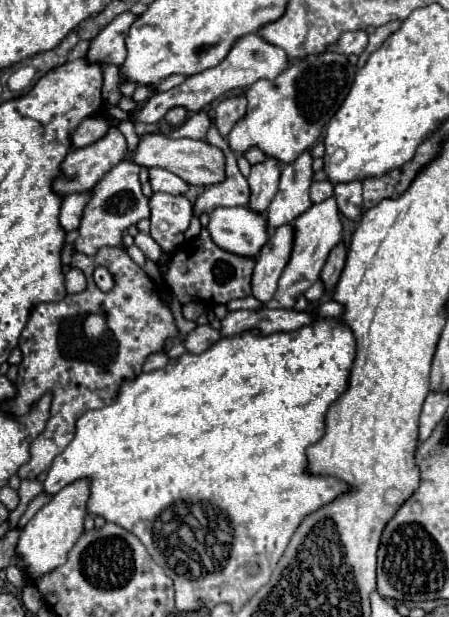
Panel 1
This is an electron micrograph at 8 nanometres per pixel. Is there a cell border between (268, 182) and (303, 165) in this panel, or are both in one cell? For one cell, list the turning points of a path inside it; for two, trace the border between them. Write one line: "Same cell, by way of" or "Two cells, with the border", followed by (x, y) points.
Two cells, with the border (264, 215), (266, 214), (266, 211), (268, 210), (268, 207), (270, 206), (272, 199), (274, 199), (276, 193), (278, 192), (282, 165)

